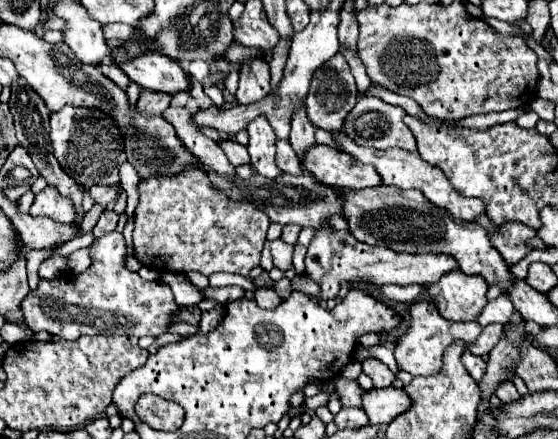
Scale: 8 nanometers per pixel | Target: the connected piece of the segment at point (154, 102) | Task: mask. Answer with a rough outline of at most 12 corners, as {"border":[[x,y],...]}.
{"border":[[142,90],[140,114],[160,116],[170,106],[168,94]]}

